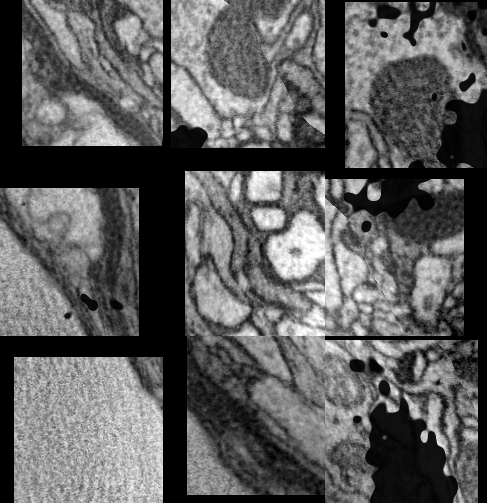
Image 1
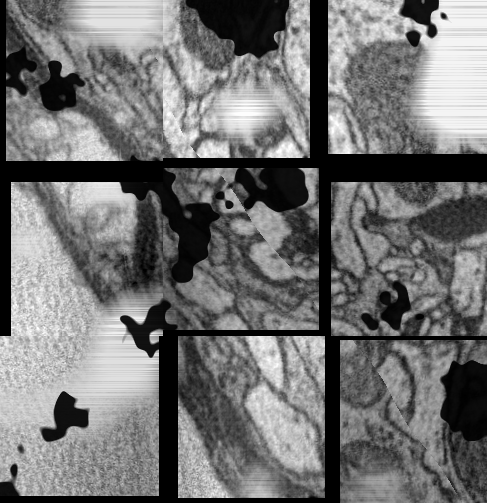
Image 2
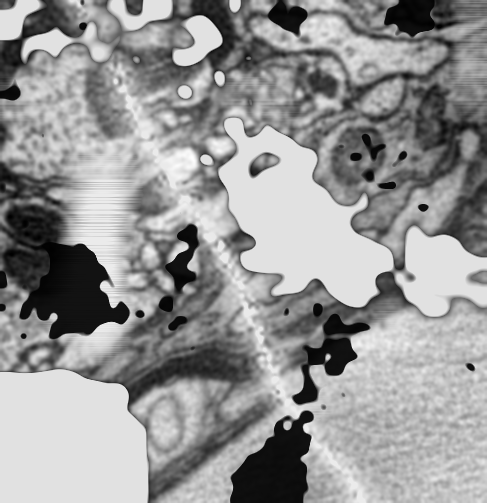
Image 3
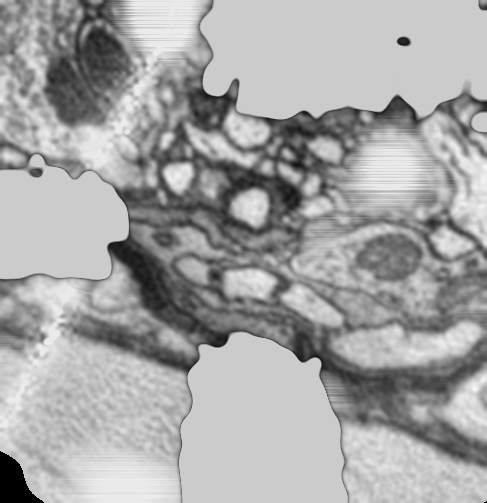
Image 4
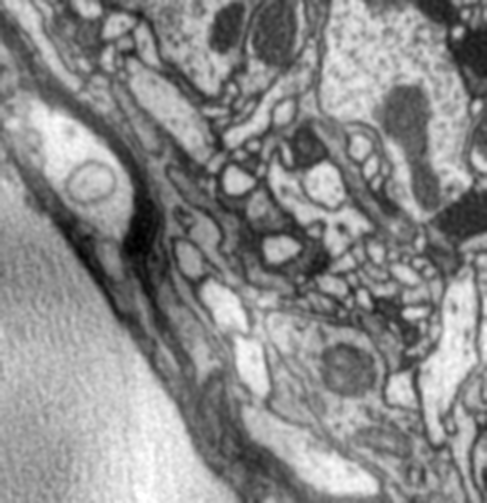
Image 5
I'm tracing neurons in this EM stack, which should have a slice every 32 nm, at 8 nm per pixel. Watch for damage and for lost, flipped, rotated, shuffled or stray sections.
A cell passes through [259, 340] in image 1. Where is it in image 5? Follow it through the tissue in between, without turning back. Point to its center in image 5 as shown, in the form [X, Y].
[251, 368]

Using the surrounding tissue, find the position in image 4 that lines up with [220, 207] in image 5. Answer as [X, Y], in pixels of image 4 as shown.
[185, 209]

